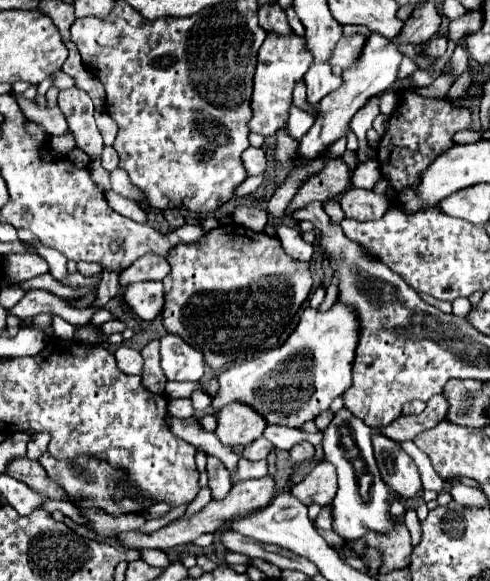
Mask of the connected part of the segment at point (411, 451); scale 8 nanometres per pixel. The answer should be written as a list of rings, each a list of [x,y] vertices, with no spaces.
[[[402,442],[400,444],[402,450],[416,462],[420,476],[422,476],[422,484],[426,490],[434,490],[434,492],[444,492],[444,480],[440,480],[440,476],[434,472],[428,456],[424,452],[420,452],[414,442]]]

